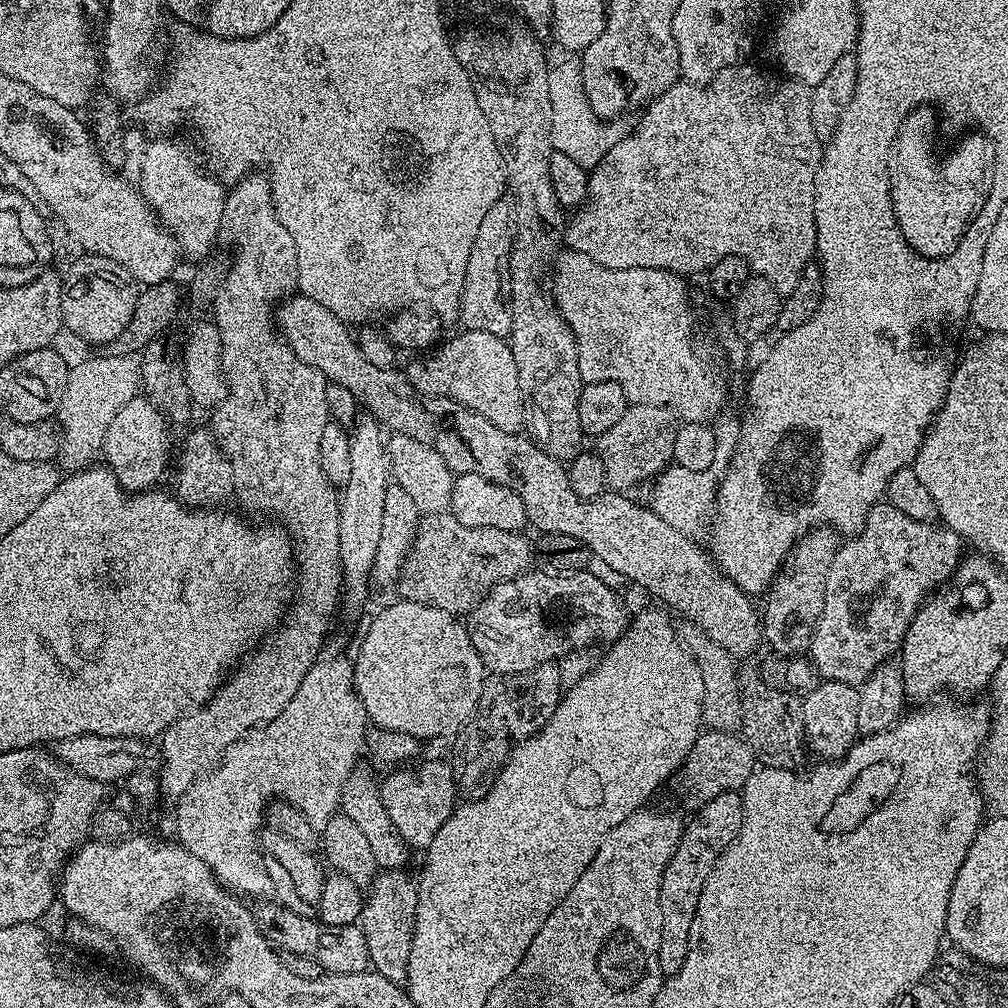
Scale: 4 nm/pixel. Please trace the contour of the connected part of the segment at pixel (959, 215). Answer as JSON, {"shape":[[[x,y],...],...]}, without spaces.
{"shape":[[[931,105],[912,108],[896,131],[888,158],[888,186],[896,221],[907,244],[923,257],[945,257],[946,254],[953,252],[961,234],[987,195],[994,176],[992,139],[978,130],[973,131],[974,134],[965,133],[966,136],[949,152],[948,161],[940,162],[936,150],[938,126],[940,127],[938,114]]]}

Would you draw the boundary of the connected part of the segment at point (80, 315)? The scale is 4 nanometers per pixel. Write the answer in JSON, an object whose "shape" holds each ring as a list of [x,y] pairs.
{"shape":[[[87,254],[81,257],[62,276],[63,327],[88,344],[103,346],[126,330],[126,322],[134,314],[138,285],[130,270],[118,266],[118,262],[110,262],[110,258]]]}

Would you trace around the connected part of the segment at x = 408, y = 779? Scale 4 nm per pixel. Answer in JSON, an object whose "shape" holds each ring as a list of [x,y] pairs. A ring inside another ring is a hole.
{"shape":[[[447,759],[423,760],[415,766],[400,766],[389,771],[392,773],[386,778],[383,777],[380,786],[382,806],[386,806],[390,822],[398,826],[398,834],[402,834],[402,838],[412,850],[427,850],[434,834],[442,830],[446,818],[450,818],[458,803],[458,789],[451,763]],[[416,766],[417,768],[412,768]]]}

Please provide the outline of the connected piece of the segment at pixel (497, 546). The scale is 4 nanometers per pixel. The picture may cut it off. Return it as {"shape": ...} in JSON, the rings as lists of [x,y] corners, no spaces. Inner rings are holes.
{"shape":[[[447,511],[433,512],[421,519],[416,536],[408,548],[408,556],[400,571],[398,581],[399,599],[418,602],[426,606],[434,606],[438,610],[446,610],[453,614],[471,613],[476,605],[491,592],[492,587],[506,580],[515,580],[517,576],[529,571],[534,560],[534,548],[528,545],[523,531],[494,530],[493,528],[475,528],[462,526],[458,518]]]}

